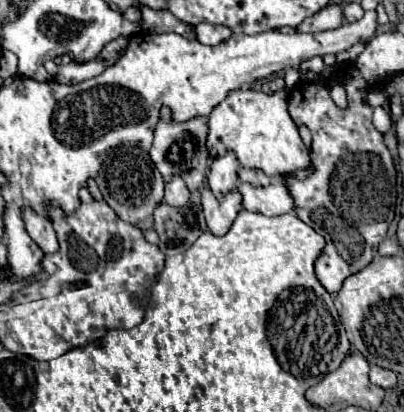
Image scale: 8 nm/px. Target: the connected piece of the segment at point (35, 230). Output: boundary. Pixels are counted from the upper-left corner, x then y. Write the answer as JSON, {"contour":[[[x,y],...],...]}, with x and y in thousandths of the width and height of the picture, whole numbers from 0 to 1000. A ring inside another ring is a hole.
{"contour":[[[59,507],[59,512],[54,512],[54,527],[59,527],[59,536],[64,536],[64,561],[69,561],[69,570],[94,590],[94,600],[99,600],[109,614],[139,614],[139,609],[149,604],[139,561],[134,561],[129,536],[124,536],[119,527],[89,522],[79,507]]]}

